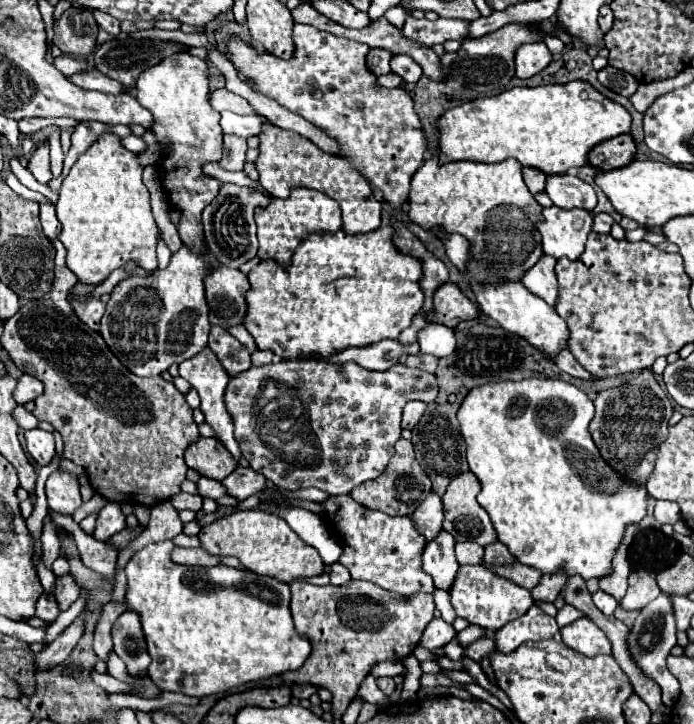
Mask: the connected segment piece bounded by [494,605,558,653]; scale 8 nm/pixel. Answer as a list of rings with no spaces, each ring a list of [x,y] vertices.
[[[530,607],[522,619],[516,619],[514,623],[508,623],[502,627],[502,631],[496,631],[496,651],[498,653],[512,653],[516,651],[524,641],[536,641],[536,639],[552,639],[558,631],[556,619],[546,615],[540,607]]]

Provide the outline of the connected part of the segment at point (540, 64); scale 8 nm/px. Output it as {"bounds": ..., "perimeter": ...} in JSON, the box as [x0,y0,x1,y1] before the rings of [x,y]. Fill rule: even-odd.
{"bounds":[516,43,552,79],"perimeter":[[[528,43],[526,47],[518,49],[516,77],[530,79],[536,73],[540,73],[544,67],[548,67],[550,61],[552,61],[552,55],[544,43]]]}

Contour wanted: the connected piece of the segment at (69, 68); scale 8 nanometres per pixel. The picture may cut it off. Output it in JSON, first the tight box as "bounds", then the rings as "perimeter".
{"bounds":[54,55,88,75],"perimeter":[[[62,55],[58,59],[54,59],[54,65],[60,73],[64,75],[74,75],[74,73],[80,73],[80,71],[86,71],[88,69],[88,63],[86,59],[80,59],[80,57],[72,57],[72,55]]]}

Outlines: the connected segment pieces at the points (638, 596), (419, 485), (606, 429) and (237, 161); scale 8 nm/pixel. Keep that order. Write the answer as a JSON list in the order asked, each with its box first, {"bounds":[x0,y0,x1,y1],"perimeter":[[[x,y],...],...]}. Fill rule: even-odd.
[{"bounds":[620,569,662,609],"perimeter":[[[638,569],[638,571],[630,573],[630,577],[628,577],[628,593],[620,601],[620,605],[624,609],[642,609],[650,601],[654,601],[660,593],[662,591],[660,591],[660,587],[656,583],[656,575],[646,571],[646,569]]]},{"bounds":[350,439,432,515],"perimeter":[[[400,439],[396,443],[396,453],[390,459],[388,469],[378,479],[372,479],[372,481],[366,481],[366,483],[354,487],[354,491],[350,491],[350,497],[356,503],[360,503],[362,507],[382,511],[386,515],[412,515],[430,491],[432,491],[432,483],[430,483],[428,475],[422,471],[422,467],[418,465],[412,443],[406,439]]]},{"bounds":[590,371,672,483],"perimeter":[[[642,371],[628,383],[600,391],[596,401],[596,417],[590,423],[590,433],[602,457],[626,479],[646,483],[654,469],[660,443],[666,439],[672,405],[652,371]]]},{"bounds":[220,135,248,171],"perimeter":[[[224,135],[224,143],[226,143],[226,159],[222,159],[220,165],[228,171],[242,171],[248,151],[246,139],[238,135]]]}]

